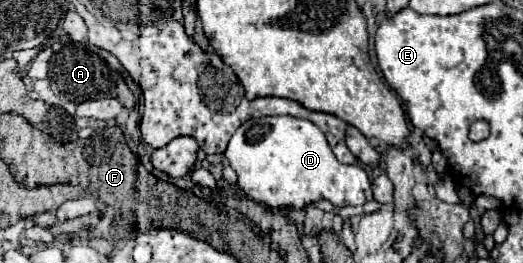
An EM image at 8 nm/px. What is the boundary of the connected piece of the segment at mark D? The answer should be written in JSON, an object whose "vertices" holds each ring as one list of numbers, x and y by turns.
{"vertices":[[265,116,247,120,231,136,225,158,237,172,237,186,249,198,269,208,303,210,317,200,329,200,335,206,363,206,373,200,367,172,357,164,341,164,323,132,303,118]]}

